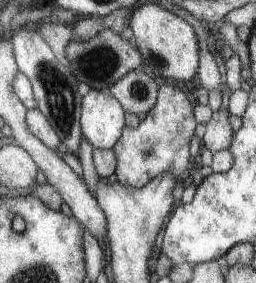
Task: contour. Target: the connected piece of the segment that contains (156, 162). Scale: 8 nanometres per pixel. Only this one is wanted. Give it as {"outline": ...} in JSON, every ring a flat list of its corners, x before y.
{"outline":[[164,81,158,90,154,108,146,113,146,118,136,128,126,126,121,140,114,145,117,182,139,189,164,172,172,174,174,178,186,173,193,164,189,149,196,124,188,96,176,85,170,86]]}

